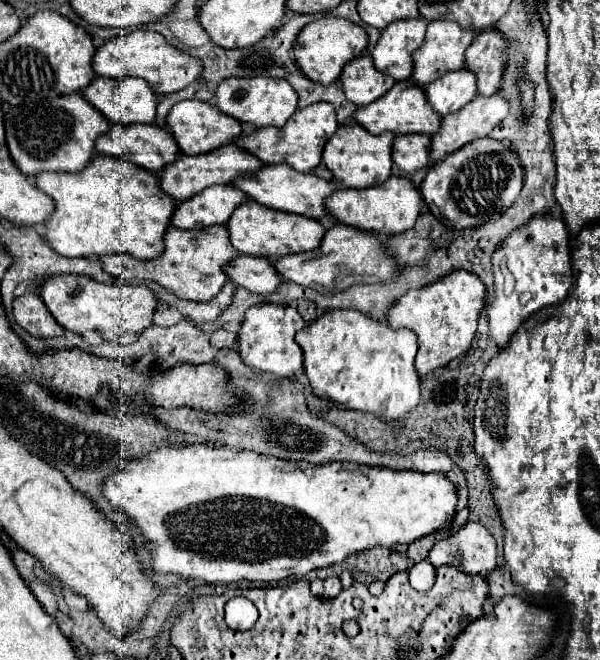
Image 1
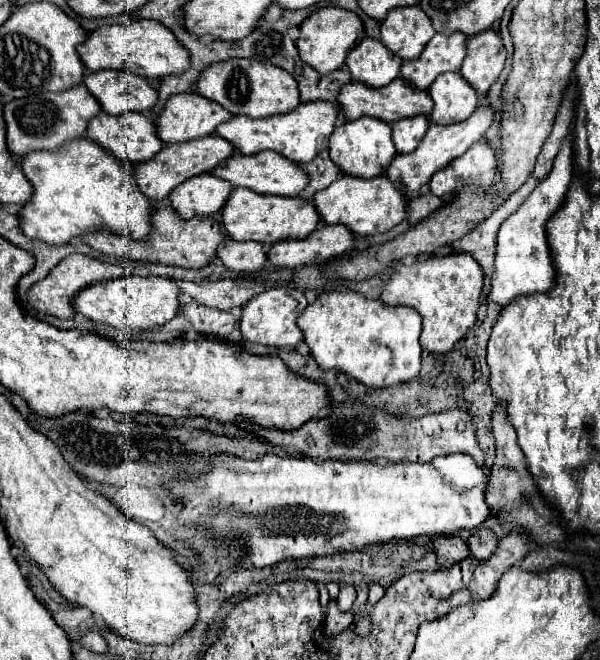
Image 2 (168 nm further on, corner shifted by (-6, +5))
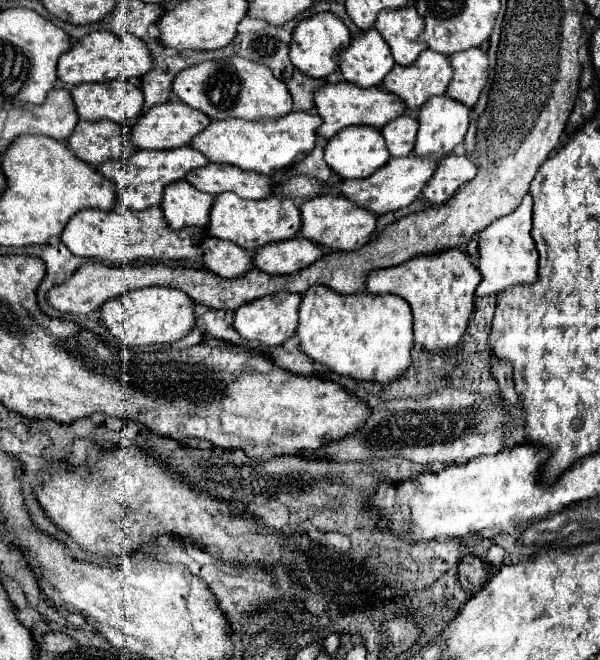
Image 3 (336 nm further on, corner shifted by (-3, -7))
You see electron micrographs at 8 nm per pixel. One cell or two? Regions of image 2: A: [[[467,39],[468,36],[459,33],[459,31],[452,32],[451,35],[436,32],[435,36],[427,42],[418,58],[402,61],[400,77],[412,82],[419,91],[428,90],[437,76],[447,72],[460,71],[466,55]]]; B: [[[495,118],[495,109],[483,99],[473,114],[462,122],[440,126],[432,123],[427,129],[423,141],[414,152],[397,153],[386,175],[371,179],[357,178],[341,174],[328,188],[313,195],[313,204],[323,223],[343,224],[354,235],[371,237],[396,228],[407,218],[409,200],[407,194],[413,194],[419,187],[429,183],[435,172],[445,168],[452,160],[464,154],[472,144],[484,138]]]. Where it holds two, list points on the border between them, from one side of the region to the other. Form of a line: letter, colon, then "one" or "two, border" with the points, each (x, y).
A: one
B: two, border (385, 175), (396, 185), (407, 193)

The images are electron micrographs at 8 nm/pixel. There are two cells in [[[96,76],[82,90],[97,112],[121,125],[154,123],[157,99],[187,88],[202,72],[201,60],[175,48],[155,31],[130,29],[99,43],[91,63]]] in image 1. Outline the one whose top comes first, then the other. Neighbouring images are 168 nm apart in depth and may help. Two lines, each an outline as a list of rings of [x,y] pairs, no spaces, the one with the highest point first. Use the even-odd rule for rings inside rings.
[[[143,28],[130,29],[99,43],[93,54],[91,67],[96,76],[139,77],[148,83],[157,99],[187,88],[202,72],[201,60],[175,48],[163,35]]]
[[[95,76],[82,90],[82,94],[86,101],[89,101],[89,104],[97,109],[97,112],[113,123],[121,123],[121,125],[154,123],[158,105],[157,97],[149,88],[148,83],[139,77]]]

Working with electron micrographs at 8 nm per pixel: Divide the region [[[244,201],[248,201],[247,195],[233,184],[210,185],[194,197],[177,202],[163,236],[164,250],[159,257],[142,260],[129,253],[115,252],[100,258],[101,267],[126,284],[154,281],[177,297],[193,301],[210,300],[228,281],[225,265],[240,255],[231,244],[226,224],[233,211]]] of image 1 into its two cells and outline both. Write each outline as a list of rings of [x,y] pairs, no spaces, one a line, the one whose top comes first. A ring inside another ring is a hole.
[[[233,184],[210,185],[194,197],[177,202],[170,224],[178,229],[226,226],[233,211],[244,201],[248,201],[247,195]]]
[[[169,225],[163,236],[164,250],[159,257],[136,259],[129,253],[105,254],[100,258],[103,271],[126,284],[142,284],[154,281],[172,291],[177,297],[193,301],[205,301],[215,297],[228,278],[225,265],[240,255],[231,244],[229,230],[223,225],[200,226],[196,229],[178,229]]]

